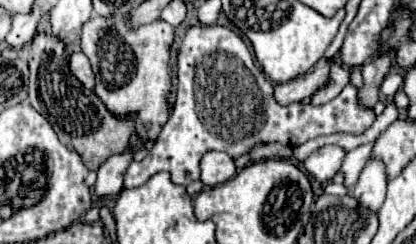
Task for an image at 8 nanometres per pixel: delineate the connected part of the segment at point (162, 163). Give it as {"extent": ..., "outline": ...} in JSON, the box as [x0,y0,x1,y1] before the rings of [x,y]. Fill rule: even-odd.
{"extent":[125,24,375,188],"outline":[[[219,24],[191,26],[181,42],[177,64],[179,64],[179,80],[177,80],[177,100],[173,106],[173,114],[163,126],[149,154],[143,160],[133,160],[129,164],[125,172],[125,188],[137,188],[145,184],[153,174],[163,170],[171,174],[173,184],[187,186],[199,178],[199,160],[205,152],[221,150],[231,158],[239,158],[241,154],[247,154],[257,144],[281,142],[285,146],[299,146],[307,140],[313,140],[325,134],[337,134],[337,132],[359,134],[367,130],[375,120],[373,110],[365,110],[357,104],[357,88],[351,84],[345,86],[337,98],[333,98],[323,106],[311,106],[301,102],[295,102],[289,106],[277,104],[273,98],[273,82],[267,80],[267,76],[255,66],[255,60],[247,50],[245,42],[235,32]]]}

